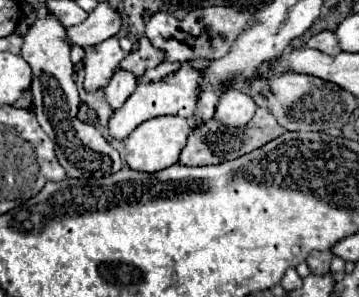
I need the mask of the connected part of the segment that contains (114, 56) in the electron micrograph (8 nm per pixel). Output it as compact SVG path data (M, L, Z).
M109 37L99 45L87 47L85 49L85 59L83 59L83 65L85 65L83 89L87 93L105 89L123 57L125 57L125 53L119 47L117 37Z

